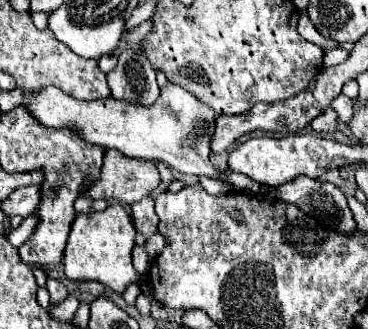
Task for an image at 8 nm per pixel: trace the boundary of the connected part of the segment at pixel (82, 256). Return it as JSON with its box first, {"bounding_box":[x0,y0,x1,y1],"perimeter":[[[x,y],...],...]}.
{"bounding_box":[63,204,143,294],"perimeter":[[[111,204],[103,212],[77,214],[71,224],[71,234],[63,254],[63,268],[69,280],[101,282],[117,294],[133,282],[141,284],[143,276],[131,264],[131,248],[135,244],[135,226],[121,204]]]}

